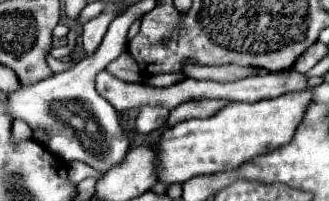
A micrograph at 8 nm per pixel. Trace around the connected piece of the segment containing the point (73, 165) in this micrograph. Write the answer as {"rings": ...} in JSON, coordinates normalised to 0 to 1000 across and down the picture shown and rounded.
{"rings":[[[222,801],[207,816],[207,886],[213,905],[225,915],[237,915],[243,900],[267,881],[304,891],[307,871],[307,861],[295,861],[295,851],[271,841],[271,821],[243,801]]]}

